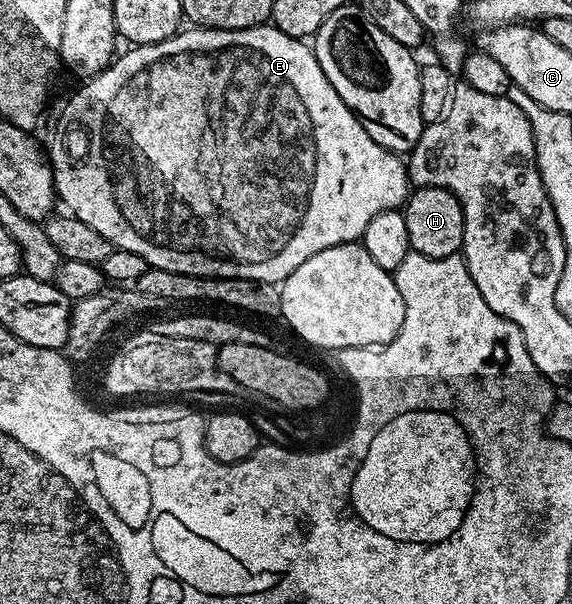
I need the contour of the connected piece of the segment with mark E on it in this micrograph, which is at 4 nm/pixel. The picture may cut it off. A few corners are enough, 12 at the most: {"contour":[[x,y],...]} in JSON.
{"contour":[[275,25],[129,46],[59,202],[149,267],[279,285],[405,160]]}

